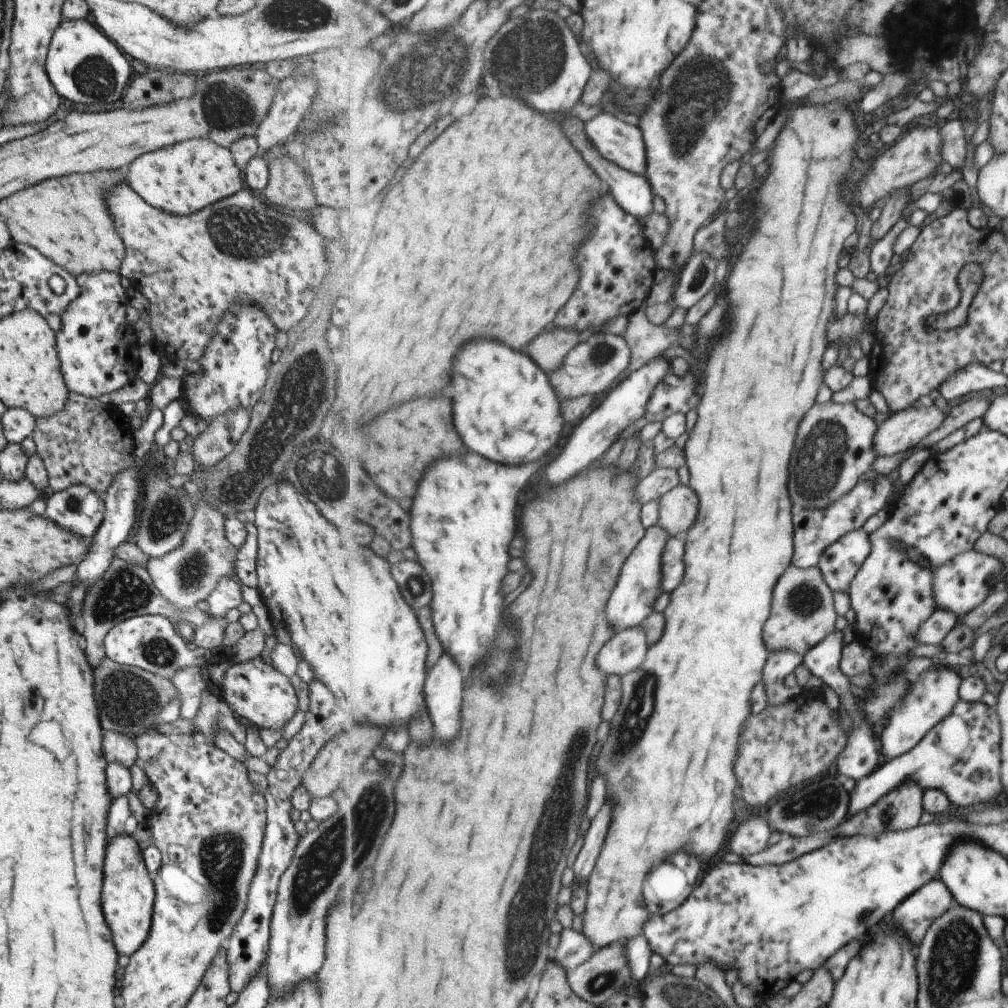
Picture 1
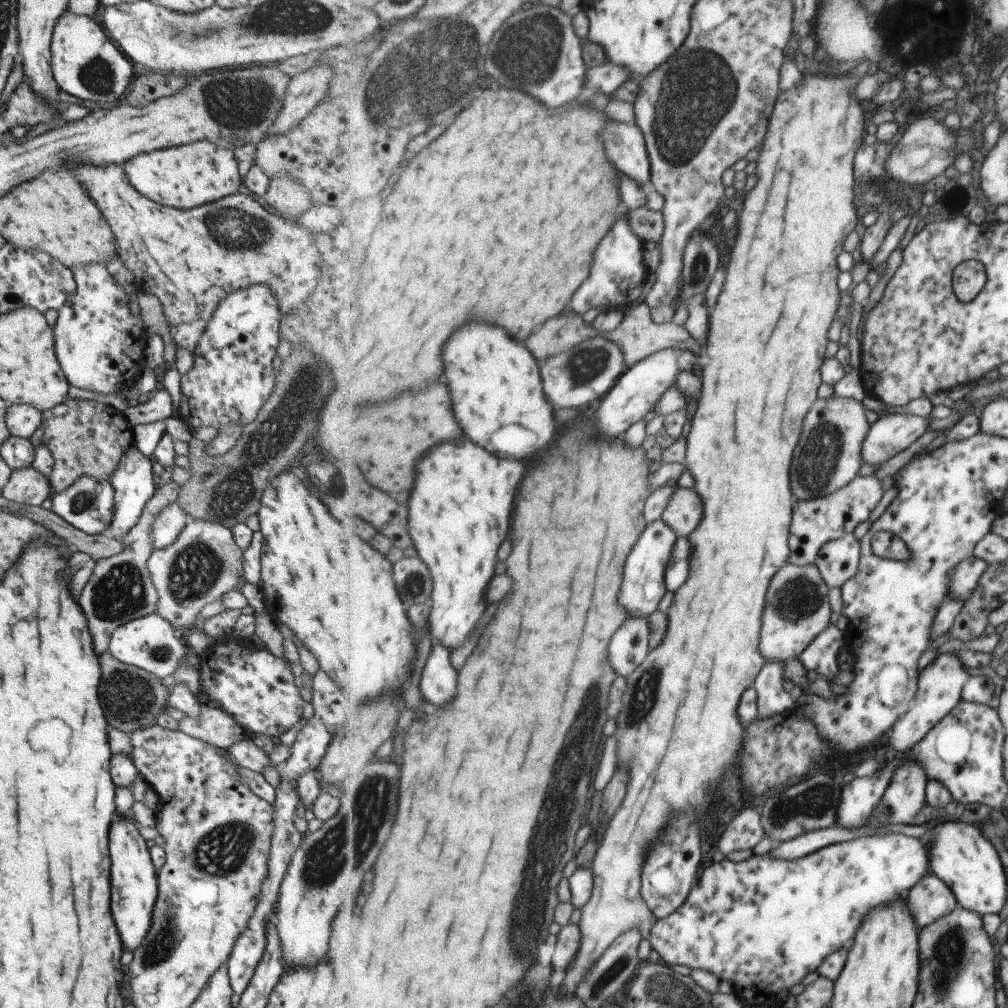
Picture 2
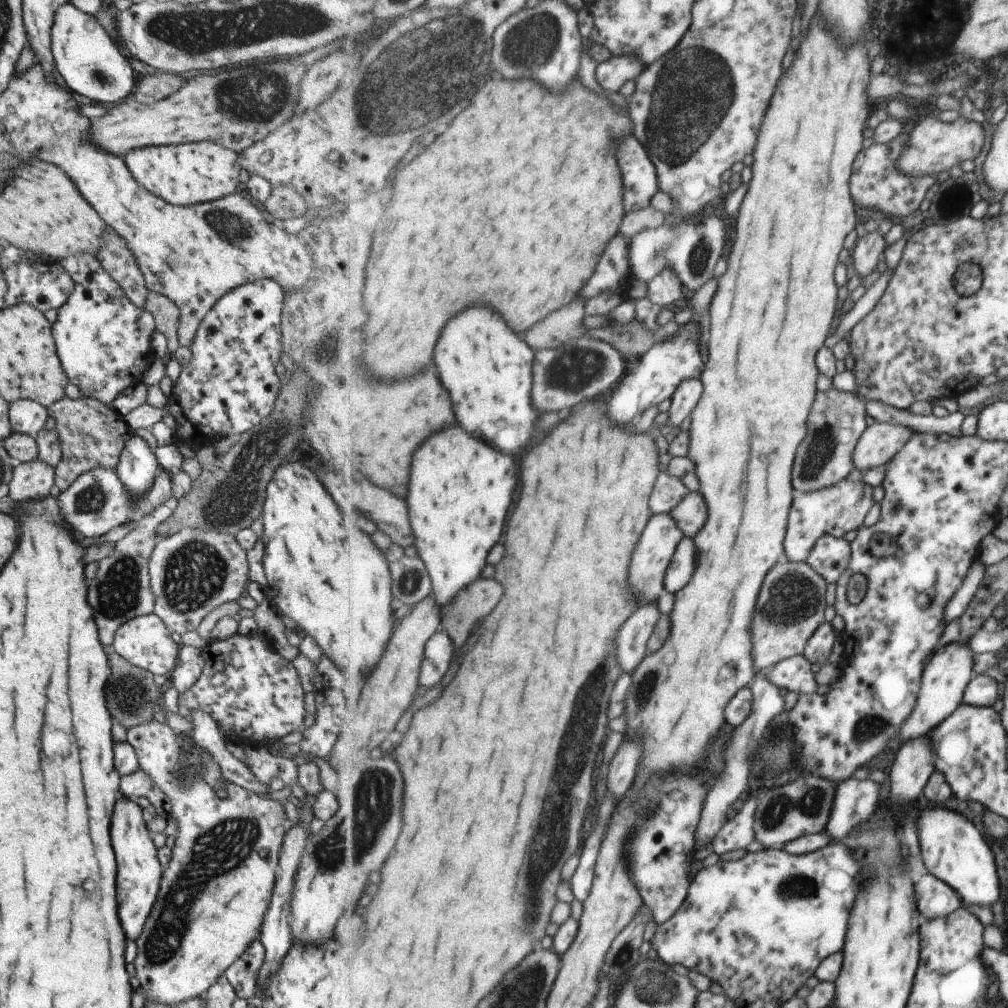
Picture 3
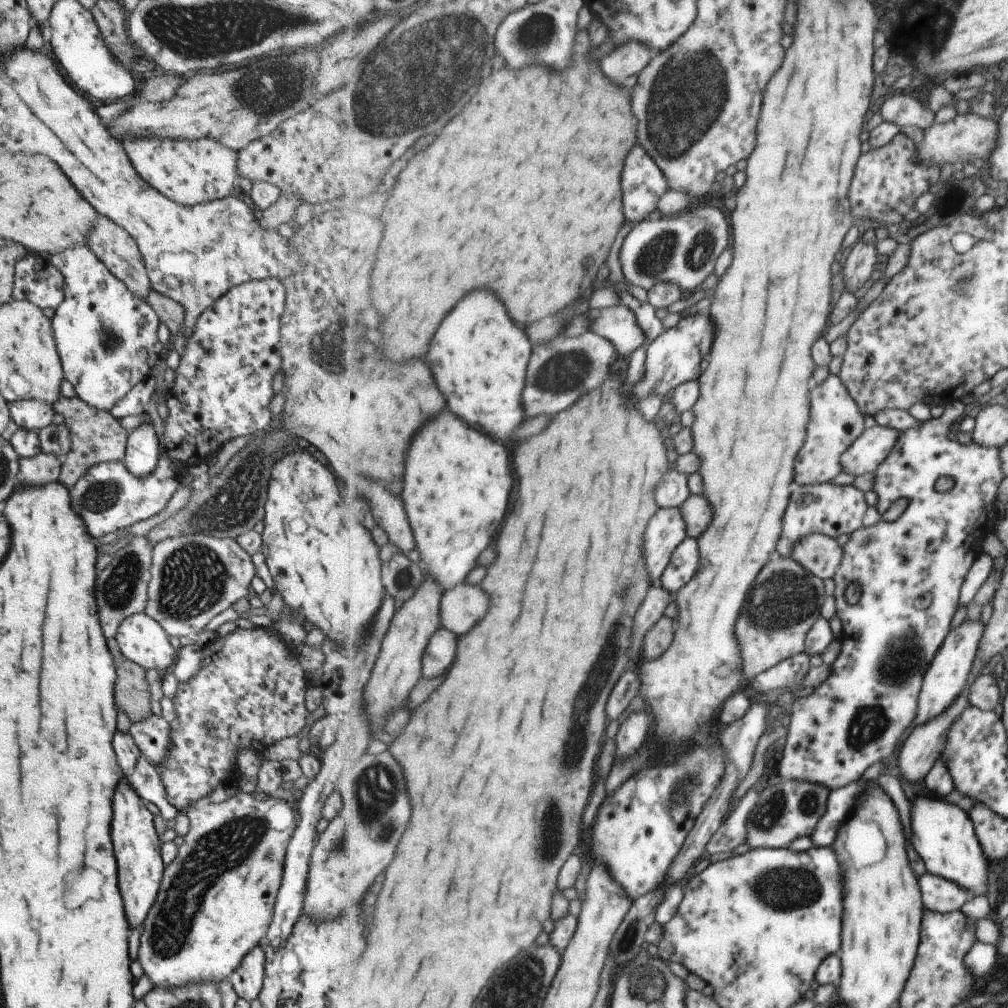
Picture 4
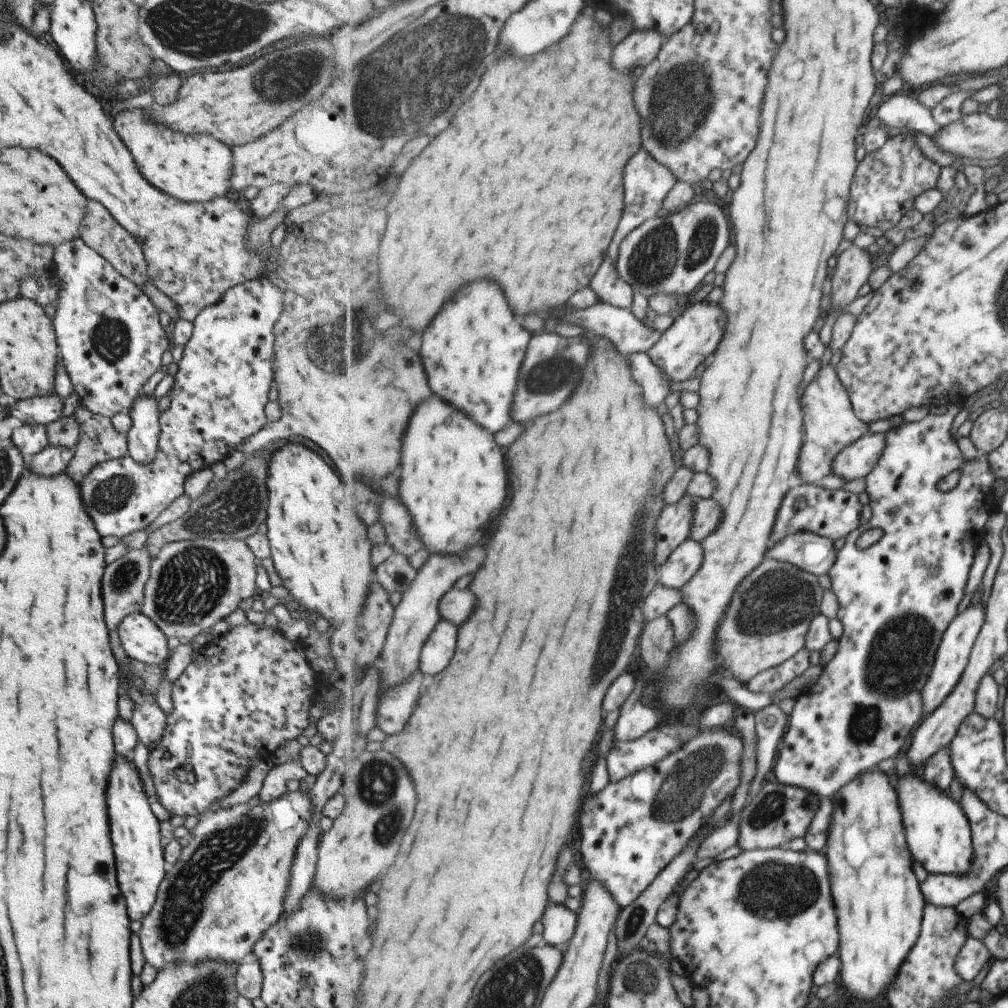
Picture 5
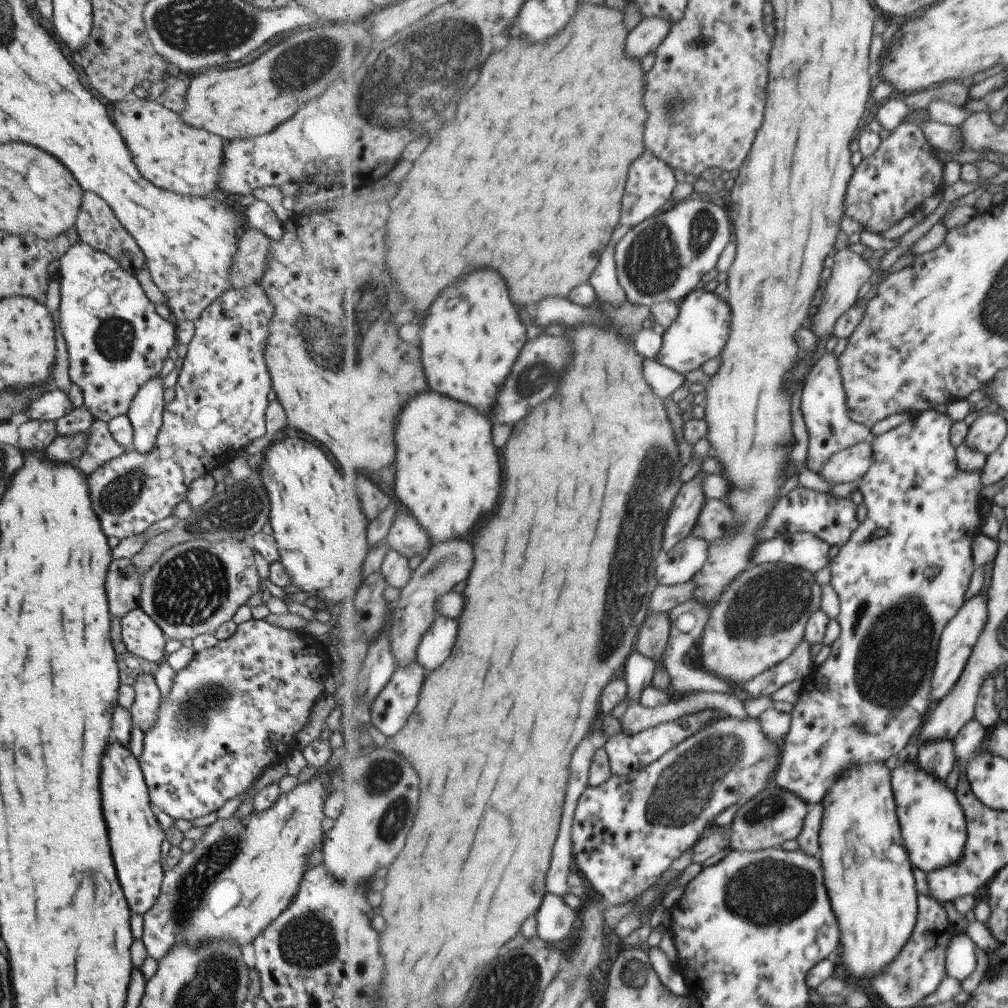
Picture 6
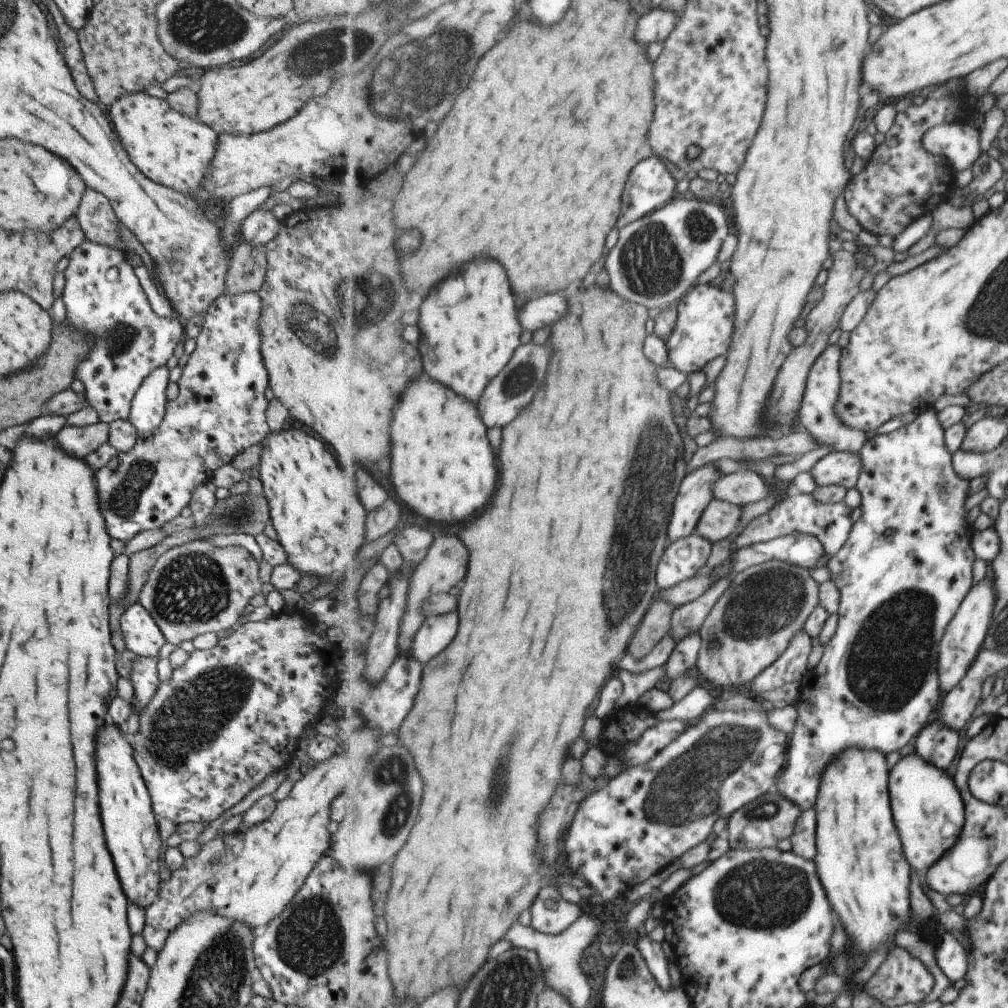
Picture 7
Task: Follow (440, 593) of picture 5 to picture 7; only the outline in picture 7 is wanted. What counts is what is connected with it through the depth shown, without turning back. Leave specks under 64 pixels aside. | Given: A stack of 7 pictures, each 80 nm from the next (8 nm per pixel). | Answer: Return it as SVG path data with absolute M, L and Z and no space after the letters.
M453 534L435 536L428 555L423 559L423 562L416 566L410 584L408 610L404 616L398 638L400 650L411 651L415 635L427 618L422 614L424 600L432 594L447 593L453 586L457 586L467 576L467 564L469 564L469 550L457 536L453 536Z

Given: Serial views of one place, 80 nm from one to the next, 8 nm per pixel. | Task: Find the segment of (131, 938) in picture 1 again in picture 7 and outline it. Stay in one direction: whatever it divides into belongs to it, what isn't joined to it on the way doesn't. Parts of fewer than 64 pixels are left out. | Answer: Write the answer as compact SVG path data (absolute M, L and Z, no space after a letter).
M103 724L101 728L97 728L97 734L95 734L95 776L97 776L97 792L99 792L99 816L103 816L101 828L103 828L107 850L109 850L113 864L115 864L115 870L117 870L117 878L121 882L125 896L133 904L142 906L142 909L145 910L158 897L161 885L159 862L157 861L159 860L157 856L159 856L161 842L159 841L156 820L150 809L150 798L132 757L130 743L127 742L122 729L113 726L113 724Z

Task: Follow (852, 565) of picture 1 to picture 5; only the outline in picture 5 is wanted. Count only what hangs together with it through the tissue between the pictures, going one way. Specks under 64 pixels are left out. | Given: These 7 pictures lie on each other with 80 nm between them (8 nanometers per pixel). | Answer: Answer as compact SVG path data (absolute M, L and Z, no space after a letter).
M801 531L786 536L775 544L767 558L797 565L807 572L821 576L830 574L838 557L839 544L817 533Z

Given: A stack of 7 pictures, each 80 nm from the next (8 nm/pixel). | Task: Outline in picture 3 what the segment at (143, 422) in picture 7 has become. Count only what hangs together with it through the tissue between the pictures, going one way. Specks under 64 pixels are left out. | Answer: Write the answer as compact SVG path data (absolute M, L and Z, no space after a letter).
M133 431L125 442L114 468L115 476L133 500L141 498L149 490L157 470L158 462L155 460L154 450L143 442L145 440L139 440L139 436Z

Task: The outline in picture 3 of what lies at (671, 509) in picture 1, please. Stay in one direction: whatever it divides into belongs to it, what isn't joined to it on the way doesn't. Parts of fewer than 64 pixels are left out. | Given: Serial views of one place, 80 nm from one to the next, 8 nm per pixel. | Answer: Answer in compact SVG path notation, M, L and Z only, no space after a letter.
M691 492L672 510L681 530L687 537L697 536L707 522L707 502L699 492Z

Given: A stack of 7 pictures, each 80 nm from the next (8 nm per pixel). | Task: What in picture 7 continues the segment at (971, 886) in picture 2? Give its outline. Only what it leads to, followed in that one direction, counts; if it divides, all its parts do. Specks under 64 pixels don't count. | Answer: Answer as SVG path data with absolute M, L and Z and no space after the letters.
M916 750L900 758L891 772L893 812L905 844L905 856L909 856L913 870L924 873L960 838L966 821L964 798L955 776L949 776L945 769L926 761Z

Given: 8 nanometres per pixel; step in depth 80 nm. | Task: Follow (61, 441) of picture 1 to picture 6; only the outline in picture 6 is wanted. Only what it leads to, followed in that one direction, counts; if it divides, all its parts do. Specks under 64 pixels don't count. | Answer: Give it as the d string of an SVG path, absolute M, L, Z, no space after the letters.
M93 418L85 434L85 450L74 464L85 476L125 451L118 443L120 439L109 433L109 424L106 422Z

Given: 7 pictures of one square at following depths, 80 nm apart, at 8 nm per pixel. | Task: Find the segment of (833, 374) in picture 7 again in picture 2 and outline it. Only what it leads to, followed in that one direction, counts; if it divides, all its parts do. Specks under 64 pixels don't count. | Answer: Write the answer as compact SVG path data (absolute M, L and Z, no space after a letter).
M819 398L813 412L805 418L805 436L797 446L797 456L793 460L793 492L795 500L815 500L827 498L841 488L847 488L859 476L865 463L861 450L872 431L873 424L867 420L862 402L855 398Z

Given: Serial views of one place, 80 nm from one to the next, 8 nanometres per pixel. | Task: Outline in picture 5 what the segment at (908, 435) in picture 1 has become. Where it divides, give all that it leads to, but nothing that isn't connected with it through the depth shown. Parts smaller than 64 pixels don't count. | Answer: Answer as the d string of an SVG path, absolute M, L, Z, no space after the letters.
M869 433L844 448L833 459L832 472L845 481L867 478L877 466L886 447L886 434Z

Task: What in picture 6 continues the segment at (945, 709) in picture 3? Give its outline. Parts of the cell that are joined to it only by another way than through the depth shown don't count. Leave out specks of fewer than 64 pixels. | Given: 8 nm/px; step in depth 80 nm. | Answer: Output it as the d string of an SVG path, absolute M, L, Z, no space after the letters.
M988 594L973 595L964 602L964 606L952 618L951 622L945 627L944 634L940 640L938 650L937 668L934 670L933 677L933 700L939 703L945 696L952 691L952 688L959 682L961 675L964 674L965 667L968 666L972 652L976 644L980 642L980 636L984 634L988 623Z

